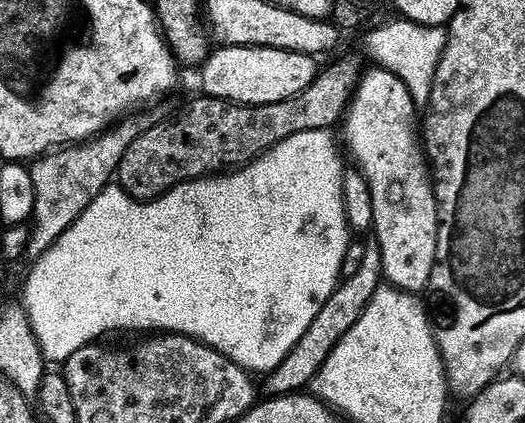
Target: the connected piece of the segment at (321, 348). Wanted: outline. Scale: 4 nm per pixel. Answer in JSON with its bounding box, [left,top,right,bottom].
[267,242,383,397]

